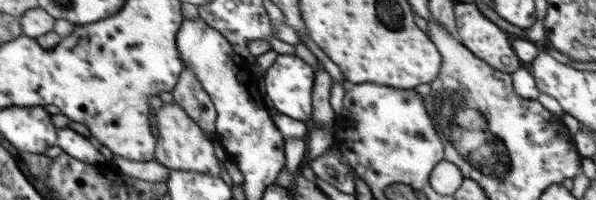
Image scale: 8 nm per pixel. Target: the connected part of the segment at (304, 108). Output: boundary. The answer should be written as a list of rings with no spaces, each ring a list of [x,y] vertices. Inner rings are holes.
[[[278,55],[276,60],[262,76],[265,82],[265,95],[274,103],[274,109],[282,114],[311,123],[313,115],[313,86],[315,70],[297,55]]]

